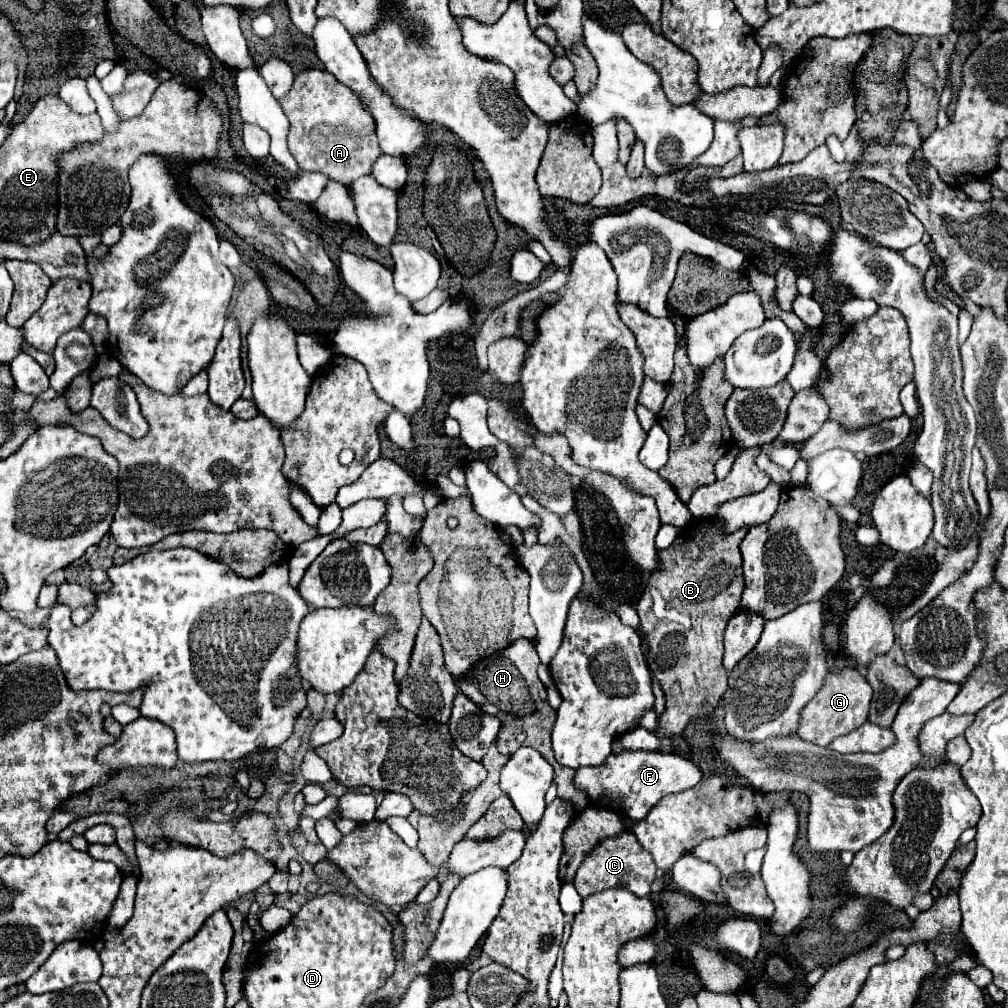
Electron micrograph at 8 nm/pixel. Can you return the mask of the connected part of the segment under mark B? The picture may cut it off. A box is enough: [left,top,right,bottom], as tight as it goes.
[637,518,747,754]

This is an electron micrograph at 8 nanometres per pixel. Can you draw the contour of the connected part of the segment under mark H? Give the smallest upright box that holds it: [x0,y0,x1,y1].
[457,640,589,814]

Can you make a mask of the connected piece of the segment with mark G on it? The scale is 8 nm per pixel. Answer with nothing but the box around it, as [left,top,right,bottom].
[797,668,871,746]

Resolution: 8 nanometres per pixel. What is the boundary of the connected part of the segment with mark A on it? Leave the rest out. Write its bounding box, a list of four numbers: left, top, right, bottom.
[279,70,381,184]

